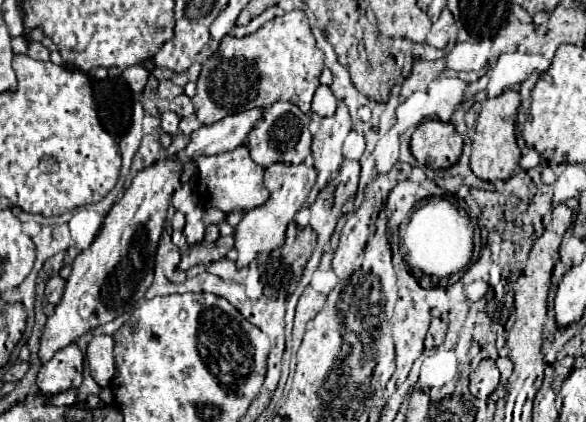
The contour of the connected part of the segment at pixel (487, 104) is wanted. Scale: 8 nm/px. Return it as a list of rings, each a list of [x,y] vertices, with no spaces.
[[[509,89],[503,95],[495,99],[485,99],[475,103],[467,113],[467,133],[473,143],[473,153],[471,153],[471,169],[473,173],[483,179],[483,181],[499,181],[499,179],[509,179],[515,169],[515,161],[519,163],[521,151],[515,141],[515,117],[517,117],[517,107],[519,107],[519,93]]]

